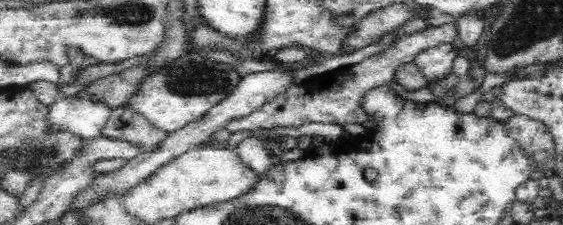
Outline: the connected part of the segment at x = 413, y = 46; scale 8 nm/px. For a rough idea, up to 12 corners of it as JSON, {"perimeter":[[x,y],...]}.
{"perimeter":[[457,25],[406,34],[384,55],[294,82],[230,133],[358,124],[360,96],[391,87],[416,55],[452,43]]}

